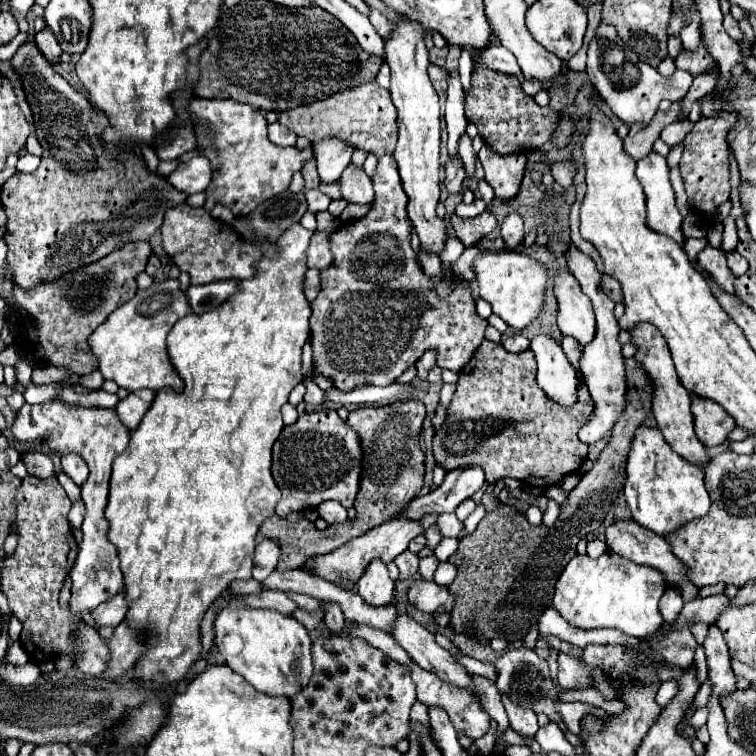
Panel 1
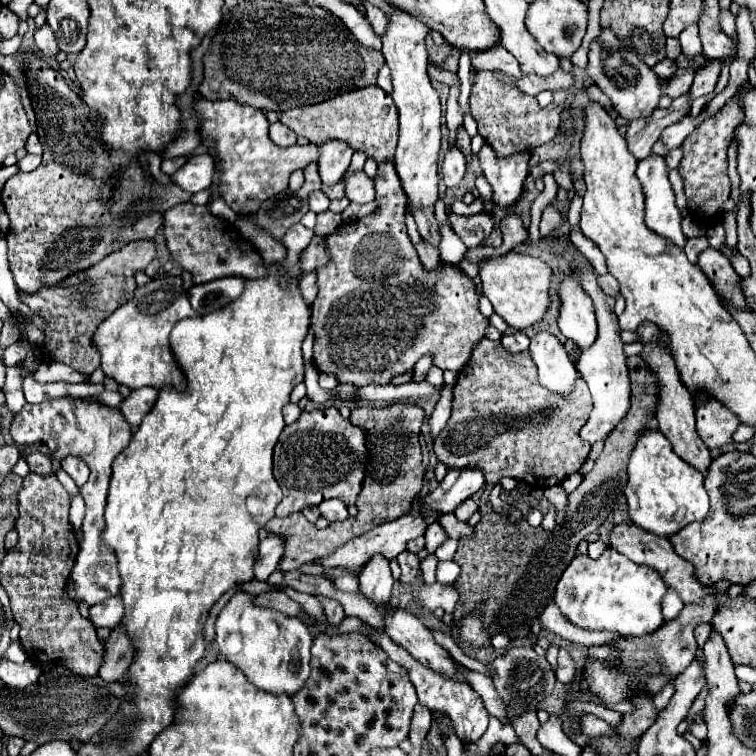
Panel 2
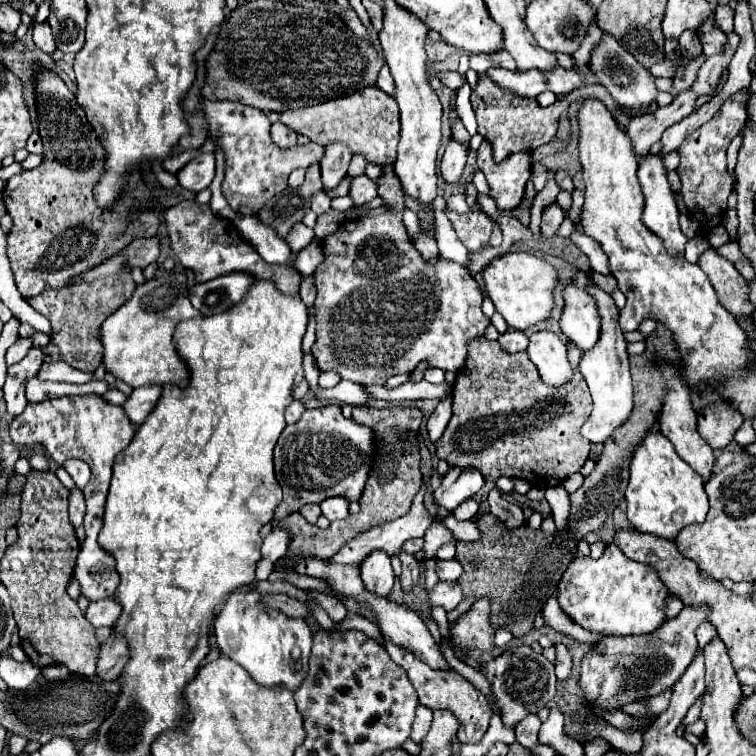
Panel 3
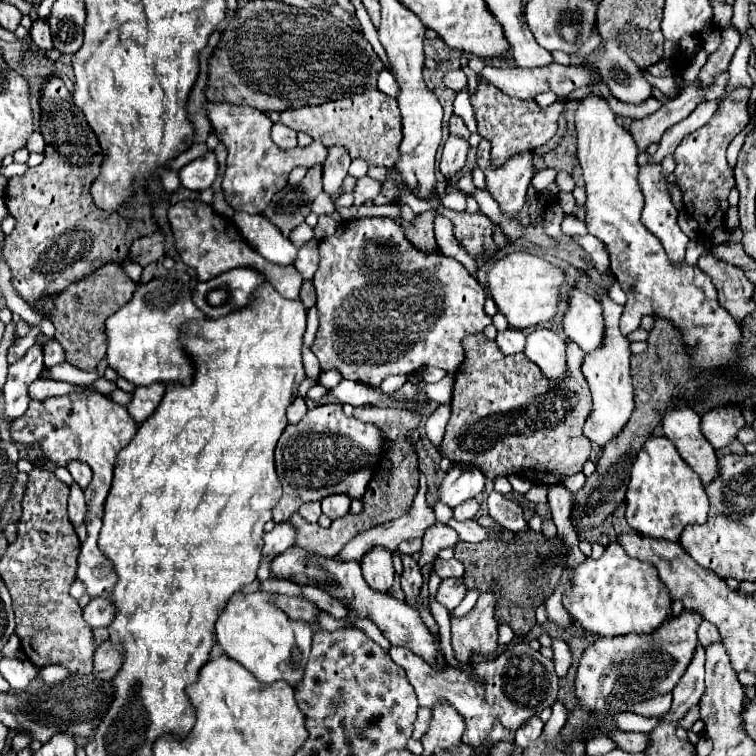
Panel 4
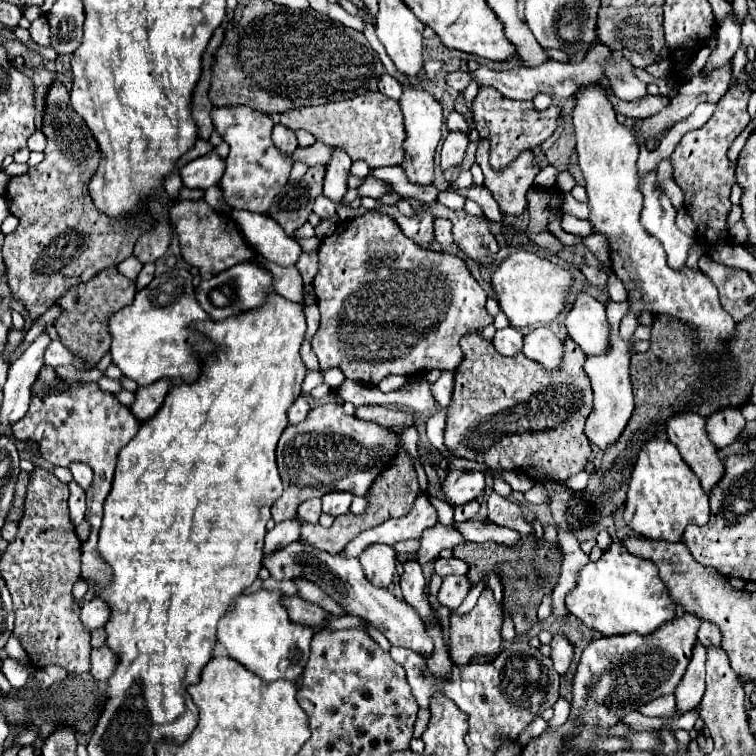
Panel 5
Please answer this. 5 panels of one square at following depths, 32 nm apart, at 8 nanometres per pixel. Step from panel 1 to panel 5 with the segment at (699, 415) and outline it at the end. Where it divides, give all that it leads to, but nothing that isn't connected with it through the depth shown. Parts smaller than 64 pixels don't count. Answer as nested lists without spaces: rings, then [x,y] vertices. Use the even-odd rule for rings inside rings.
[[[738,408],[718,410],[706,416],[706,434],[716,448],[724,448],[732,444],[744,426],[746,426],[746,420]]]

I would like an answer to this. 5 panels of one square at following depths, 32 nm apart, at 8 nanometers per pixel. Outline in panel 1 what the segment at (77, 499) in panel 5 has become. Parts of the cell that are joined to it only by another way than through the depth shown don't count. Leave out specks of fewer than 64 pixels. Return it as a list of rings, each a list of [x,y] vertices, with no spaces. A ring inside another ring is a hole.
[[[78,500],[78,502],[74,502],[72,504],[72,510],[70,510],[70,524],[74,526],[74,528],[80,528],[80,524],[82,524],[82,518],[84,518],[84,504]]]

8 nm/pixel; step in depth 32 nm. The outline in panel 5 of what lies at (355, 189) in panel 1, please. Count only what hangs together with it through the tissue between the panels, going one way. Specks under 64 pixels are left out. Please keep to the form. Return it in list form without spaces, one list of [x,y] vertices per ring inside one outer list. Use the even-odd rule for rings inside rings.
[[[366,176],[358,188],[358,200],[364,198],[364,196],[370,196],[370,198],[380,198],[382,194],[386,192],[386,182],[382,180],[376,180],[372,176]]]

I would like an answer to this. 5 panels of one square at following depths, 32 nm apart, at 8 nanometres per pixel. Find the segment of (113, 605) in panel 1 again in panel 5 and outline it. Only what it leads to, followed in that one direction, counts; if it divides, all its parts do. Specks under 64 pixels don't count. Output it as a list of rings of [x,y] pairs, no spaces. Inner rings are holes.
[[[96,596],[82,606],[82,616],[80,618],[86,624],[86,628],[90,628],[90,630],[102,628],[110,620],[110,606],[100,596]]]

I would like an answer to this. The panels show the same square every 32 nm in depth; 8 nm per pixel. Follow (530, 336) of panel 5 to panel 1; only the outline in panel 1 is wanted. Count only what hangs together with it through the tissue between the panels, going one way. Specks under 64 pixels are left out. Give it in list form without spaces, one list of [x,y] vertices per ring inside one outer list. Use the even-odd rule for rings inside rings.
[[[540,334],[532,338],[530,350],[536,354],[538,362],[538,386],[560,406],[570,408],[576,404],[578,378],[574,376],[574,368],[570,368],[562,346],[554,338]]]

